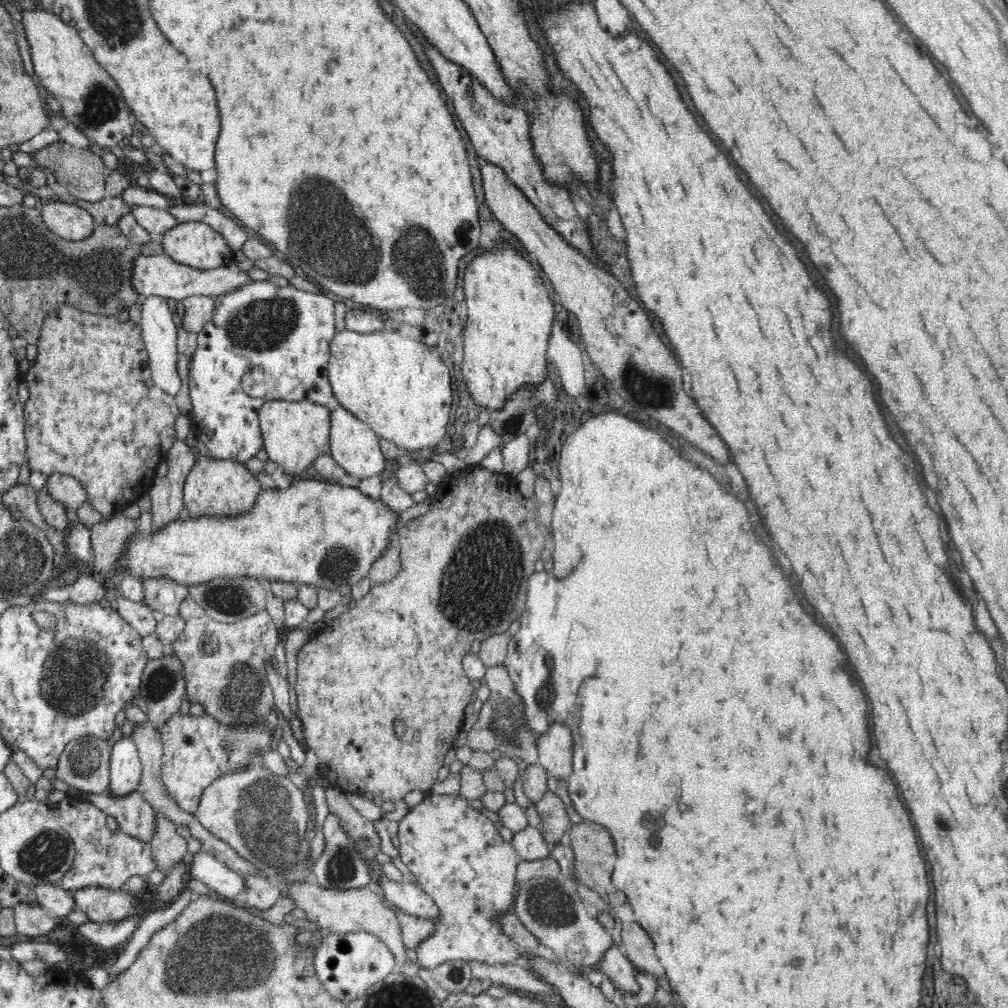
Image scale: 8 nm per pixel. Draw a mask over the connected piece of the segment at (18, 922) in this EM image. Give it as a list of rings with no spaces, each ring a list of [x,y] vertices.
[[[19,902],[13,906],[15,930],[26,937],[50,935],[57,928],[57,919],[49,915],[38,902]]]

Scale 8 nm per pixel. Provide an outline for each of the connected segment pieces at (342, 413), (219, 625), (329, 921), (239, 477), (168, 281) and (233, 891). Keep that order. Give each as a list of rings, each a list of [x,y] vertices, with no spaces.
[[[333,402],[330,408],[330,451],[332,458],[348,473],[355,478],[370,478],[380,474],[391,463],[384,458],[380,451],[379,437],[371,426],[356,418],[349,410]]]
[[[187,596],[180,603],[177,614],[184,619],[186,626],[168,649],[184,663],[184,699],[191,704],[199,702],[206,713],[230,726],[262,723],[272,707],[280,715],[273,701],[265,664],[275,656],[274,649],[283,641],[283,636],[278,635],[266,608],[233,623],[216,622],[209,620],[206,610]]]
[[[292,880],[286,884],[289,897],[295,900],[298,908],[306,912],[307,919],[318,923],[320,928],[328,928],[334,934],[368,933],[377,936],[395,956],[397,969],[406,970],[406,974],[412,974],[414,966],[406,957],[406,948],[402,943],[402,928],[392,907],[388,907],[386,901],[368,887],[351,888],[348,890],[334,890],[324,888],[313,880]]]
[[[198,459],[184,482],[184,506],[193,518],[198,516],[238,516],[248,512],[256,496],[260,494],[262,485],[241,462],[232,459]]]
[[[165,253],[159,255],[144,256],[140,254],[134,258],[134,270],[132,270],[132,287],[140,293],[141,298],[152,295],[160,295],[162,298],[182,301],[194,295],[211,297],[212,294],[223,296],[234,289],[251,282],[248,271],[237,266],[220,266],[216,270],[202,270],[186,266],[174,261]]]
[[[199,851],[194,855],[186,876],[203,882],[208,888],[229,899],[242,898],[246,894],[244,877],[225,866],[212,854]]]

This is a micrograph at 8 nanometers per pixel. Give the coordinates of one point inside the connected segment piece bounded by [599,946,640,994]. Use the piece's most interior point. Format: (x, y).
(617, 967)

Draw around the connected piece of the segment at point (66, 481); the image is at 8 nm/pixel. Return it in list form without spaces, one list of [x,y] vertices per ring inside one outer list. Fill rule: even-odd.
[[[51,473],[44,489],[52,495],[52,498],[62,501],[68,508],[80,508],[84,502],[88,502],[86,489],[82,488],[80,481],[62,473]]]

